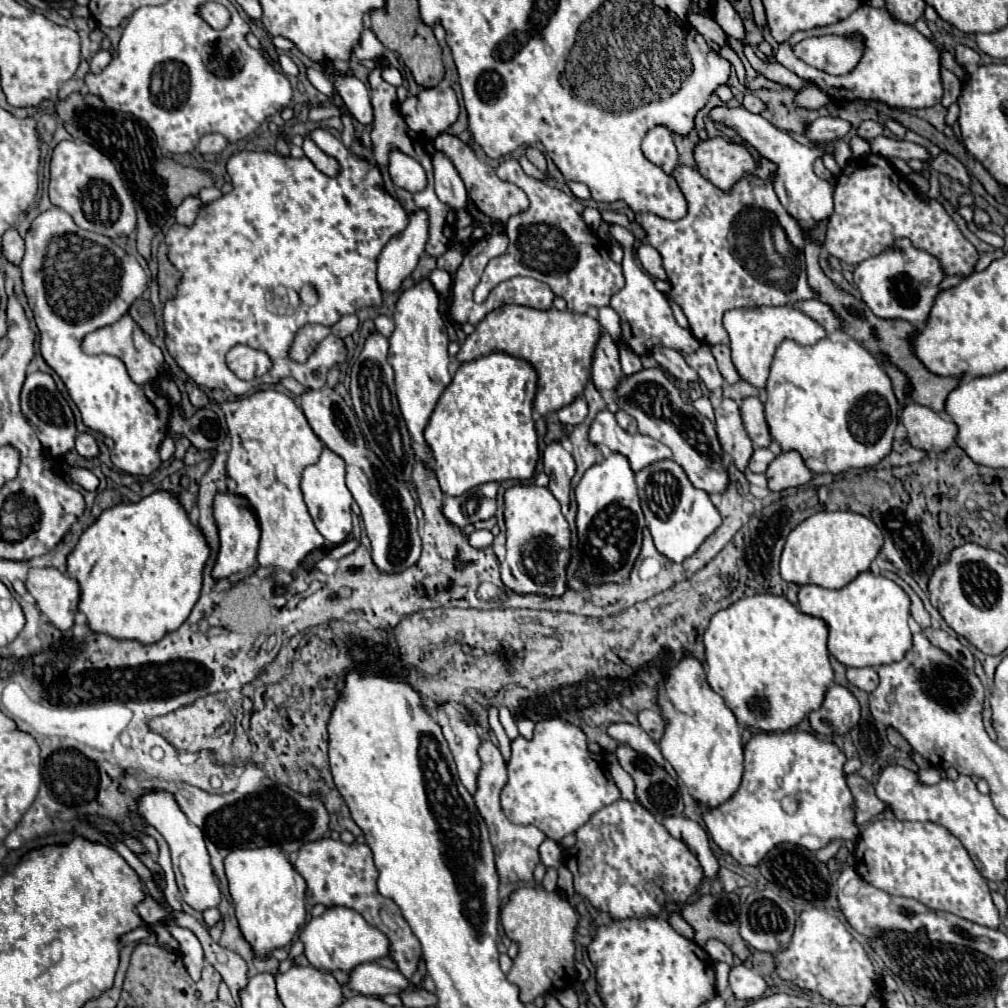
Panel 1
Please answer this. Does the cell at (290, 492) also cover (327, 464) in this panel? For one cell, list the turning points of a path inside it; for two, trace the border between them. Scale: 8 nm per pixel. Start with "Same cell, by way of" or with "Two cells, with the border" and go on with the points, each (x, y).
Two cells, with the border (324, 447), (319, 460), (305, 468), (300, 487), (309, 514), (313, 518), (317, 530), (325, 538), (327, 547)

